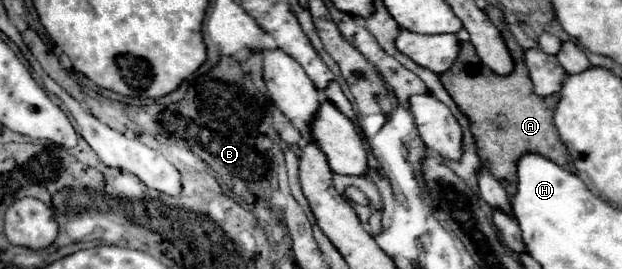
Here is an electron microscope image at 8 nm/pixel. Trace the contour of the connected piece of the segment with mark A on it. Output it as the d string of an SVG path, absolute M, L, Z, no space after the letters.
M507 33L507 49L515 61L515 69L509 75L465 75L461 71L459 61L453 67L439 75L443 87L451 95L451 99L459 105L461 113L471 123L471 133L477 139L477 155L481 155L481 163L493 177L499 181L515 183L517 175L513 175L513 163L523 153L541 153L557 165L567 165L569 155L565 145L561 143L555 125L551 123L551 109L555 109L559 95L539 97L533 93L533 83L527 75L527 67L523 61L523 49L515 43L511 33Z

